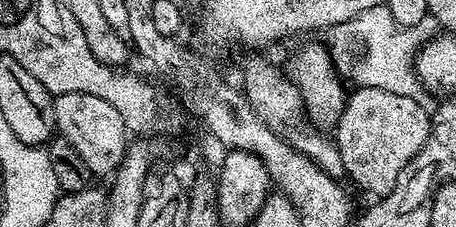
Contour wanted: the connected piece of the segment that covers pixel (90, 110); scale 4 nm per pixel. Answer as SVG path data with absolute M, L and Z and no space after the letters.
M61 93L54 96L53 113L58 138L67 141L77 151L90 174L95 177L114 176L129 146L129 132L125 121L121 121L121 113L117 113L109 101L101 101L101 97L93 97L89 93Z

